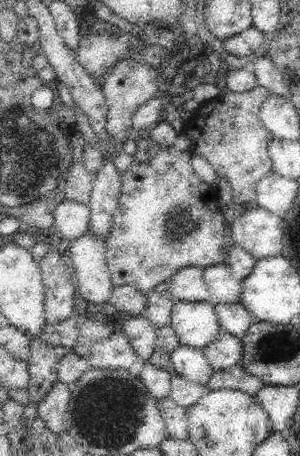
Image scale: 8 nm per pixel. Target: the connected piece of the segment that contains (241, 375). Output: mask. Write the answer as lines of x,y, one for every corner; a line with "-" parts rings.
240,364
229,369
214,370
213,375
206,383
208,391
233,389
249,394
257,393
265,385
265,381
259,379
256,375
247,373

